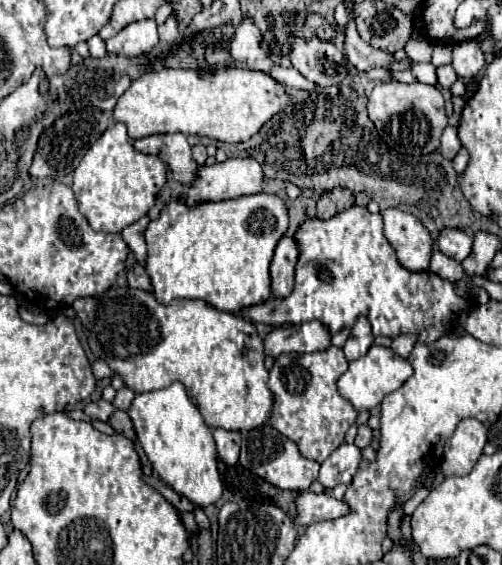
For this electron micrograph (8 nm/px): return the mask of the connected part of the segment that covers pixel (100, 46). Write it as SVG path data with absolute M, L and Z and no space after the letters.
M91 37L89 41L87 41L87 45L89 45L89 53L91 53L91 57L93 59L101 59L101 57L105 57L107 55L107 51L105 51L105 41L101 41L101 37Z

